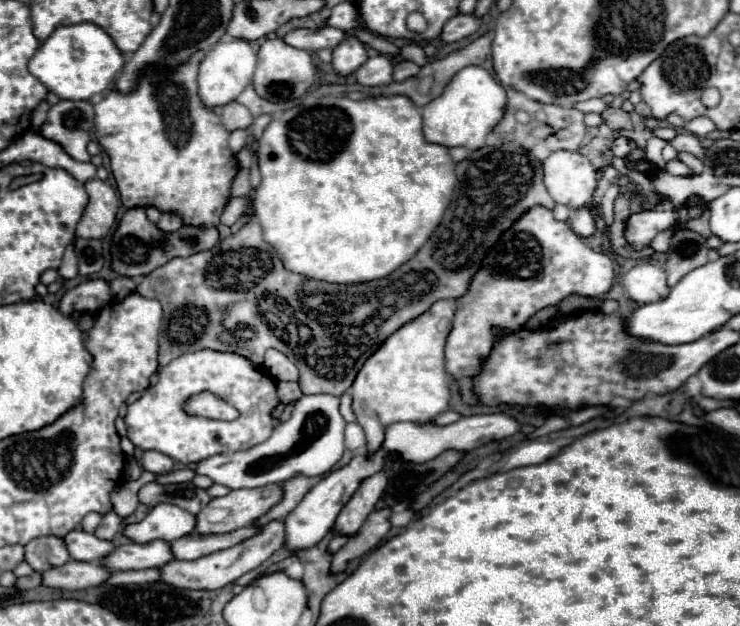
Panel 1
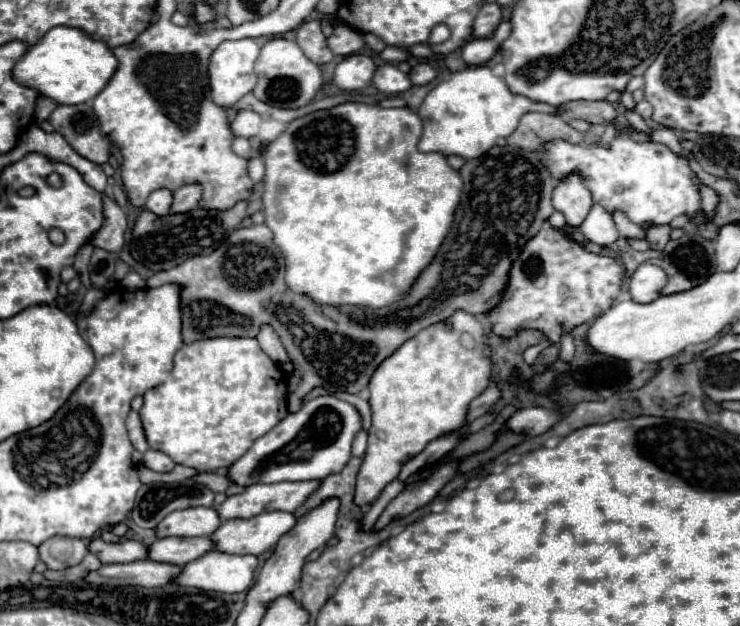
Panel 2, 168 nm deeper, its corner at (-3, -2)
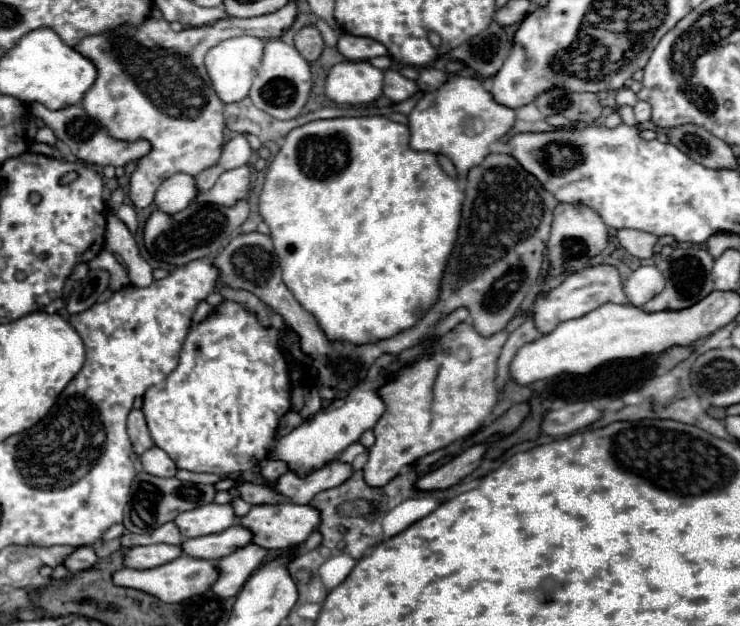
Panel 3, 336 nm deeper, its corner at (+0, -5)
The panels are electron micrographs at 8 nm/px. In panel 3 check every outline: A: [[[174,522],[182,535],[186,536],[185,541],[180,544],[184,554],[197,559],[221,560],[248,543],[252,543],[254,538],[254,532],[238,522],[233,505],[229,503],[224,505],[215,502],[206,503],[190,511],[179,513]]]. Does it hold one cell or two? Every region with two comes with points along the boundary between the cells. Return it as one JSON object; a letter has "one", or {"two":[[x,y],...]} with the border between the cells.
{"A":{"two":[[237,522],[219,532],[186,538]]}}

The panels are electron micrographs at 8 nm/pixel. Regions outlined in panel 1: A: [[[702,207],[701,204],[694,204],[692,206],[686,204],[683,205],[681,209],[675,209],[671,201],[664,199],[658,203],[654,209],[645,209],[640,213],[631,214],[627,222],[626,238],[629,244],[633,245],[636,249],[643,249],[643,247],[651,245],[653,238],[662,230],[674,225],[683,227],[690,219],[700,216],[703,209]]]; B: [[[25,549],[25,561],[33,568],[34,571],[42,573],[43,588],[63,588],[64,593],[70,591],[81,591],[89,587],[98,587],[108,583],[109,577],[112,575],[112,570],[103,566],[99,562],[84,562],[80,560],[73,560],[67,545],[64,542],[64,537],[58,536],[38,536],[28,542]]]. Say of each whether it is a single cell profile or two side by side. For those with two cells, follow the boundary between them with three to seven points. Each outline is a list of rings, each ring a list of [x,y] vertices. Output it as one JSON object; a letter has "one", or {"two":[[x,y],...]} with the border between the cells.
{"A":"one","B":{"two":[[72,559],[56,567],[41,572]]}}

